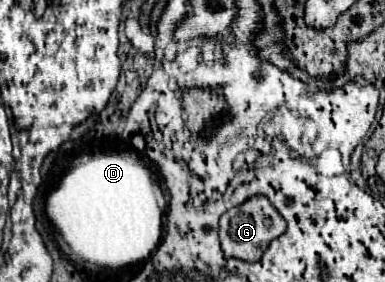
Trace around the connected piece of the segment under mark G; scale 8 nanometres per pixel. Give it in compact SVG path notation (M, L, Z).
M251 196L243 204L227 210L221 216L221 228L219 228L219 238L221 238L221 248L225 250L227 256L239 258L245 262L257 262L271 240L279 238L287 230L287 222L283 216L275 210L275 206L269 202L267 196Z

